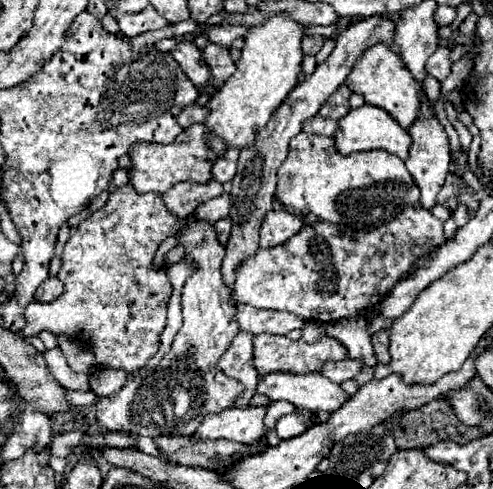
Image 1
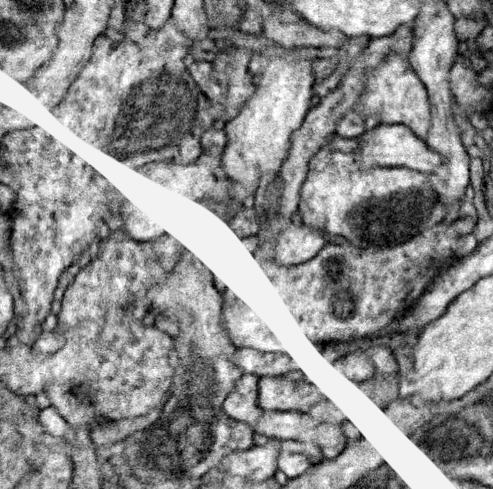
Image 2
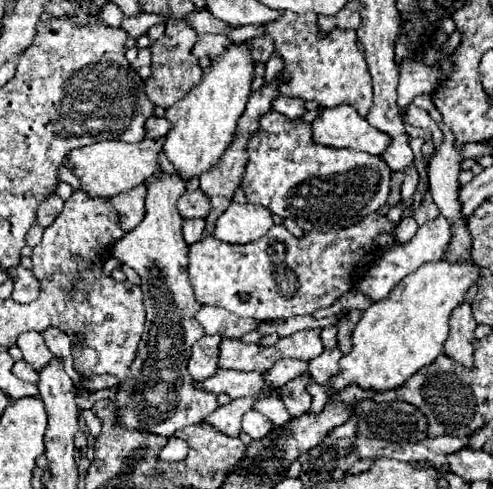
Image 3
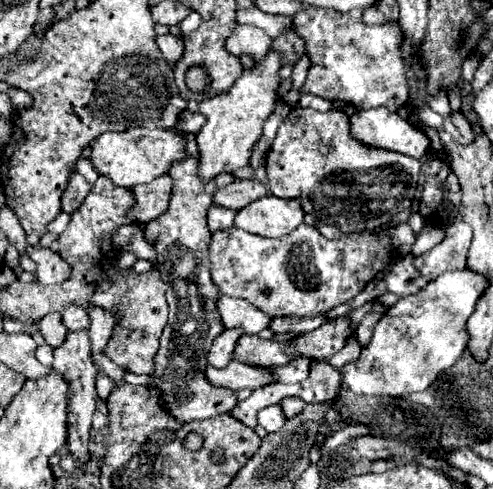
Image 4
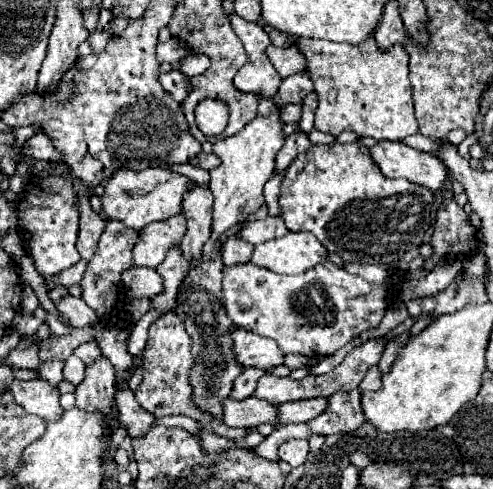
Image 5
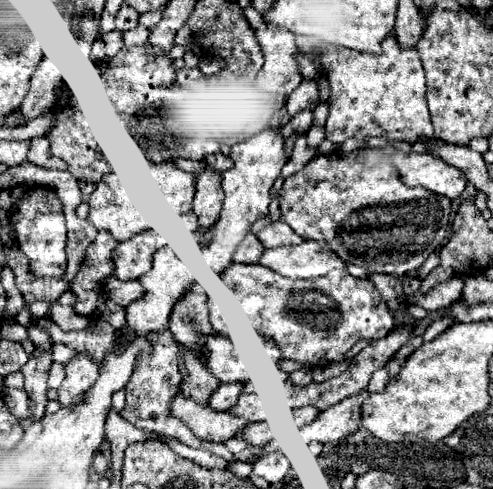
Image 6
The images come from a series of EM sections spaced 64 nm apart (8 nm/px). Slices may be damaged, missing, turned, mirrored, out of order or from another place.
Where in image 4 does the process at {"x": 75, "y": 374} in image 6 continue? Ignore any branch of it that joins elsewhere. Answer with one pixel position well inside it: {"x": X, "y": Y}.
{"x": 71, "y": 360}

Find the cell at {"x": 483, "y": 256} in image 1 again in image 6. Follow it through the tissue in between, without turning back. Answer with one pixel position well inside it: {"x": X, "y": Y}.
{"x": 446, "y": 382}

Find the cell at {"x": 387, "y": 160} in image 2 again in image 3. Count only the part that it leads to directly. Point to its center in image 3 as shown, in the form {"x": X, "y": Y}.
{"x": 334, "y": 127}

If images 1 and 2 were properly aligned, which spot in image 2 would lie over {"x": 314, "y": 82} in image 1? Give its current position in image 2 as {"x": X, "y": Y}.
{"x": 330, "y": 103}

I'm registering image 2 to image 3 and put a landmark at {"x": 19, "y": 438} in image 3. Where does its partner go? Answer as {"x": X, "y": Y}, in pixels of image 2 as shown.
{"x": 44, "y": 487}

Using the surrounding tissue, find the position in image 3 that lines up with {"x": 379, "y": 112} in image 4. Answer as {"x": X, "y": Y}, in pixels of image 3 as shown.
{"x": 346, "y": 112}

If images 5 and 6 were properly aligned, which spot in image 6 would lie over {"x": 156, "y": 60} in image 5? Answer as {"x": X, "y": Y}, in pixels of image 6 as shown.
{"x": 175, "y": 59}

